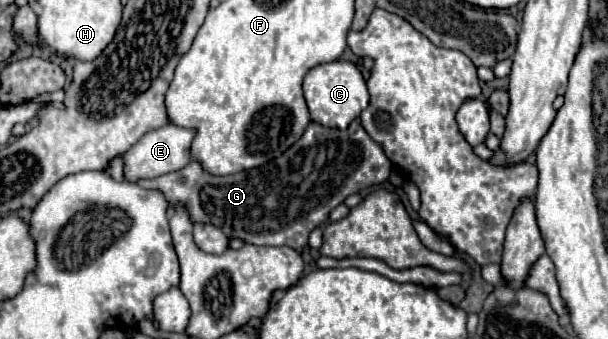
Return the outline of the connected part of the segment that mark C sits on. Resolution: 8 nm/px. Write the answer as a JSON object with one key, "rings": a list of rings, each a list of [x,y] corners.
{"rings":[[[332,61],[324,65],[312,67],[306,77],[304,77],[304,99],[310,109],[312,121],[326,125],[326,127],[336,127],[336,129],[346,129],[350,121],[354,121],[370,101],[366,81],[358,67],[350,61]]]}

